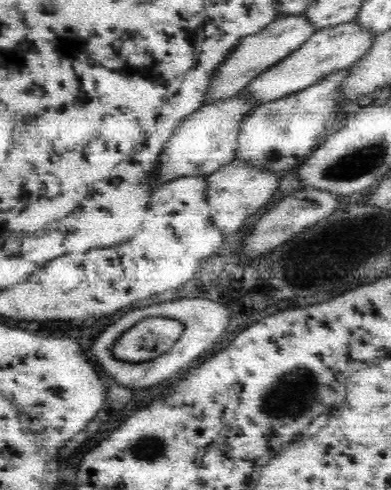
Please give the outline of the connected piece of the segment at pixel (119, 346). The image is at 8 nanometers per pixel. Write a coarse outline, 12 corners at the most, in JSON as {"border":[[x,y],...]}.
{"border":[[147,317],[113,345],[119,361],[169,353],[183,335],[177,319]]}

